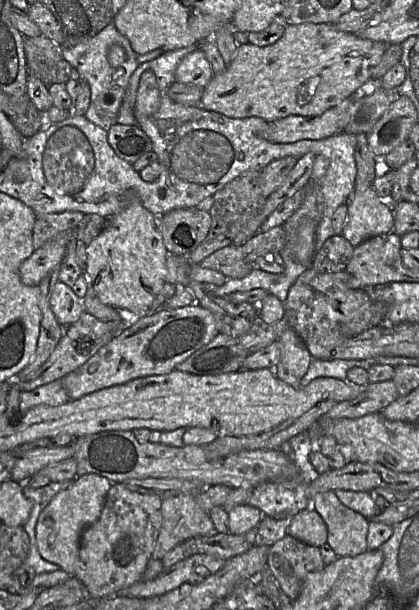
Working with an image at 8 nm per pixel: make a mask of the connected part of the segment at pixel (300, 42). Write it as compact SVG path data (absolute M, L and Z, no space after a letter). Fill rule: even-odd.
M328 23L287 25L282 37L271 45L260 47L249 42L239 45L225 71L214 74L204 88L199 105L230 118L260 117L267 122L290 115L319 116L368 86L371 69L380 62L388 45L340 31Z

